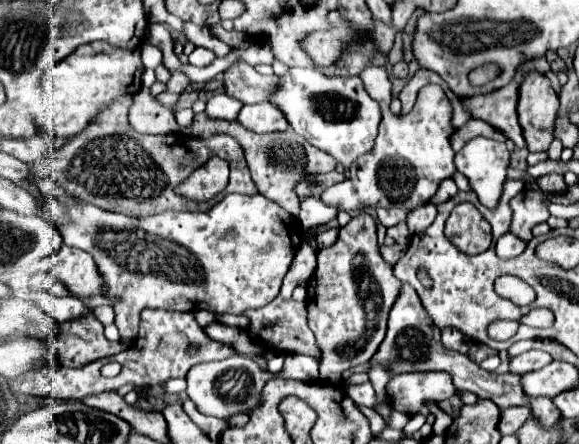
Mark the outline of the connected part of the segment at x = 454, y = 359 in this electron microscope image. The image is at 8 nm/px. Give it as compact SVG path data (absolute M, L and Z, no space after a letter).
M402 284L400 294L396 298L396 302L392 304L390 310L390 318L388 318L388 332L384 342L380 344L378 352L372 358L372 364L376 362L386 362L392 366L394 374L400 372L426 372L426 370L444 370L453 381L456 388L460 390L468 390L474 392L478 398L488 398L492 402L496 402L496 406L500 410L510 408L510 406L522 406L528 404L528 398L522 394L522 386L520 386L520 376L518 374L494 374L494 370L500 364L498 356L490 356L486 360L480 362L480 368L476 362L472 362L468 358L468 354L453 351L444 348L440 342L440 330L430 322L430 316L426 314L426 310L422 310L420 298L416 294L416 290L410 284Z

